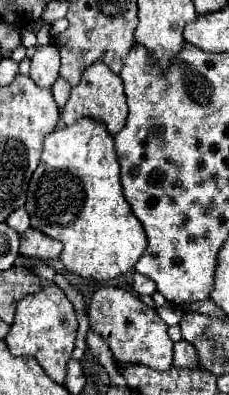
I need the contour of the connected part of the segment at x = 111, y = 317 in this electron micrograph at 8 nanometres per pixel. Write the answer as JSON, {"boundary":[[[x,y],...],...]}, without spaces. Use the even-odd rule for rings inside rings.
{"boundary":[[[102,287],[92,295],[92,303],[88,309],[90,331],[98,333],[118,363],[146,365],[156,371],[166,371],[172,367],[172,339],[168,337],[168,325],[158,317],[154,309],[144,305],[130,291],[120,287]]]}

